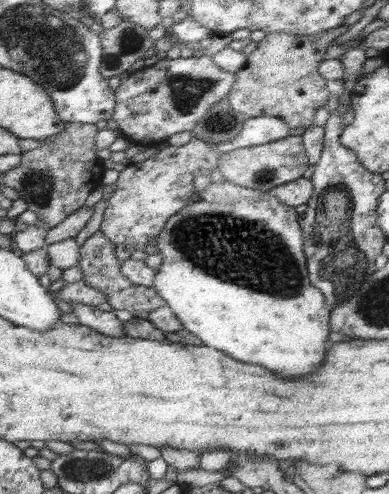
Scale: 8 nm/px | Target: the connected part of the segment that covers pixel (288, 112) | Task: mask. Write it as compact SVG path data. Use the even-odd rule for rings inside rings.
M340 25L329 32L310 36L289 33L267 34L257 42L257 48L245 57L245 67L236 73L236 83L225 102L247 117L277 117L288 123L292 136L301 136L314 123L317 109L325 106L329 95L325 91L325 77L317 73L317 65L324 60L327 47L349 29Z

